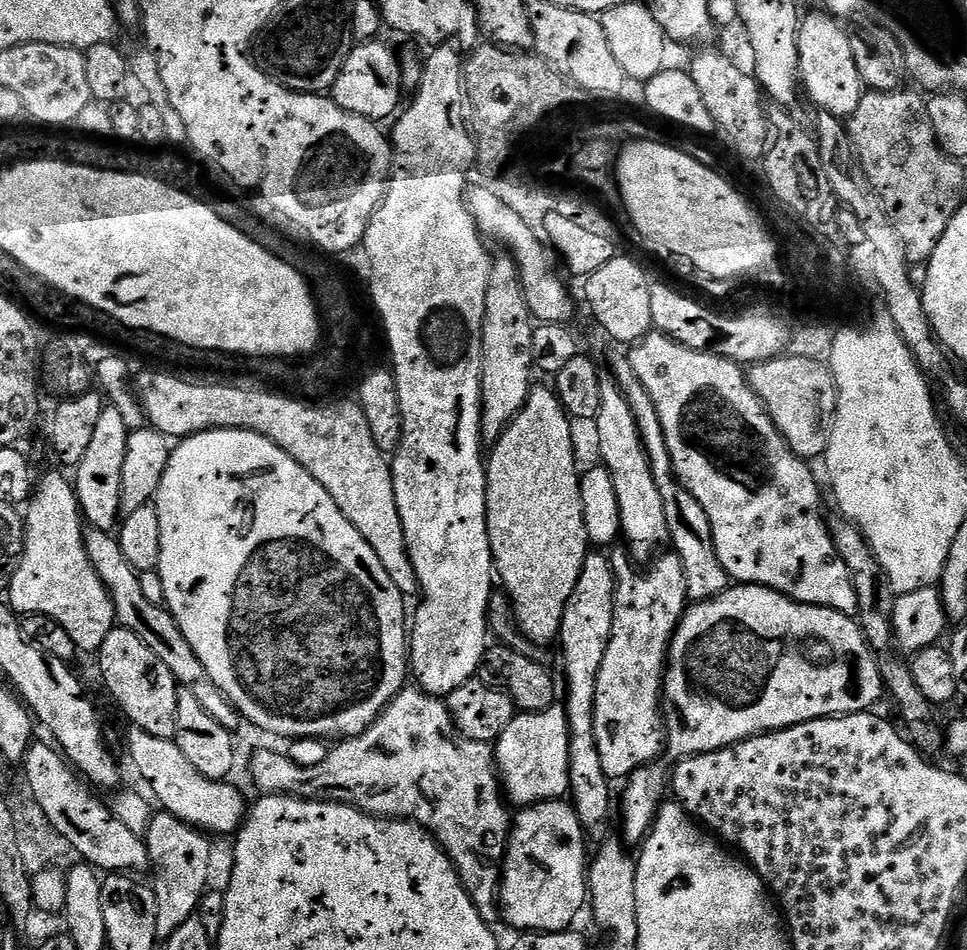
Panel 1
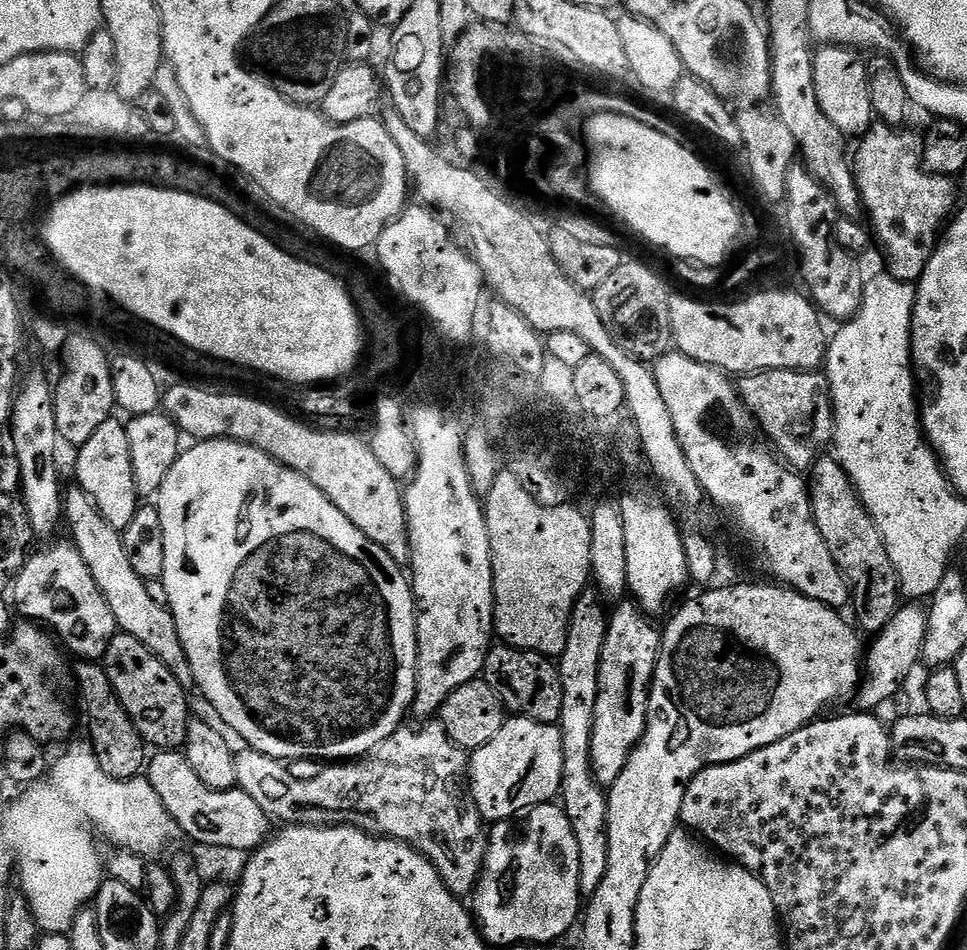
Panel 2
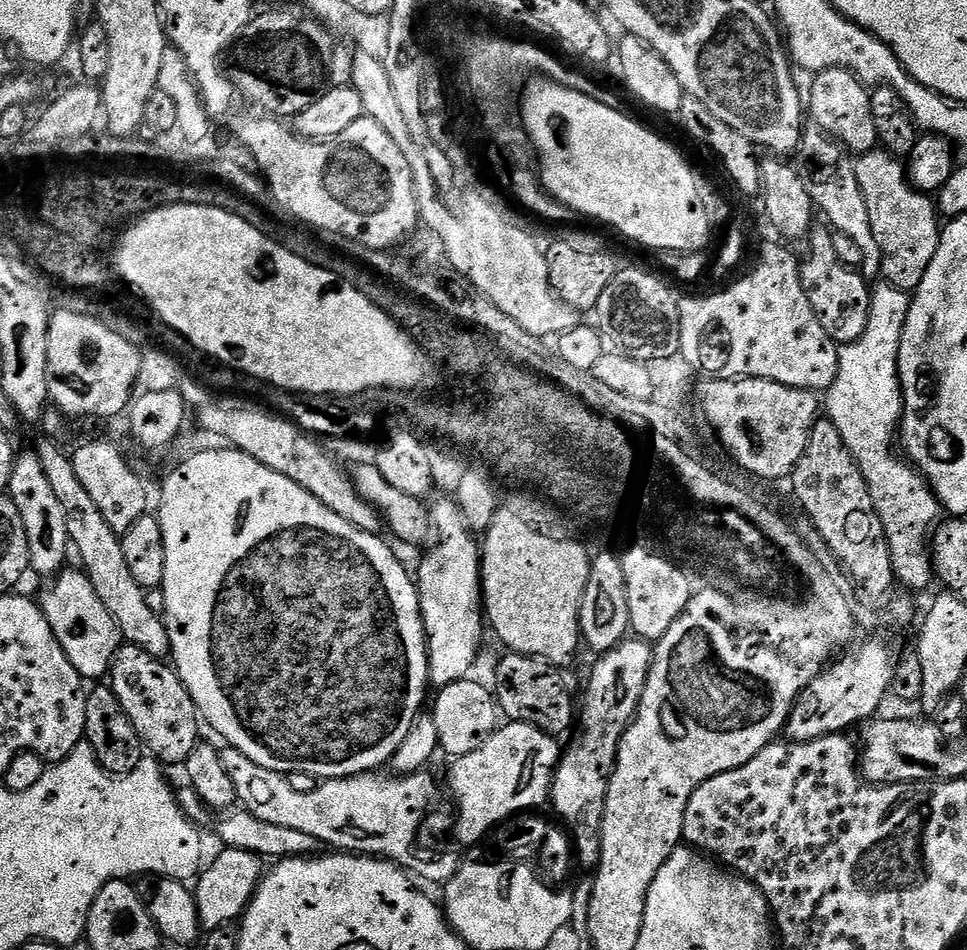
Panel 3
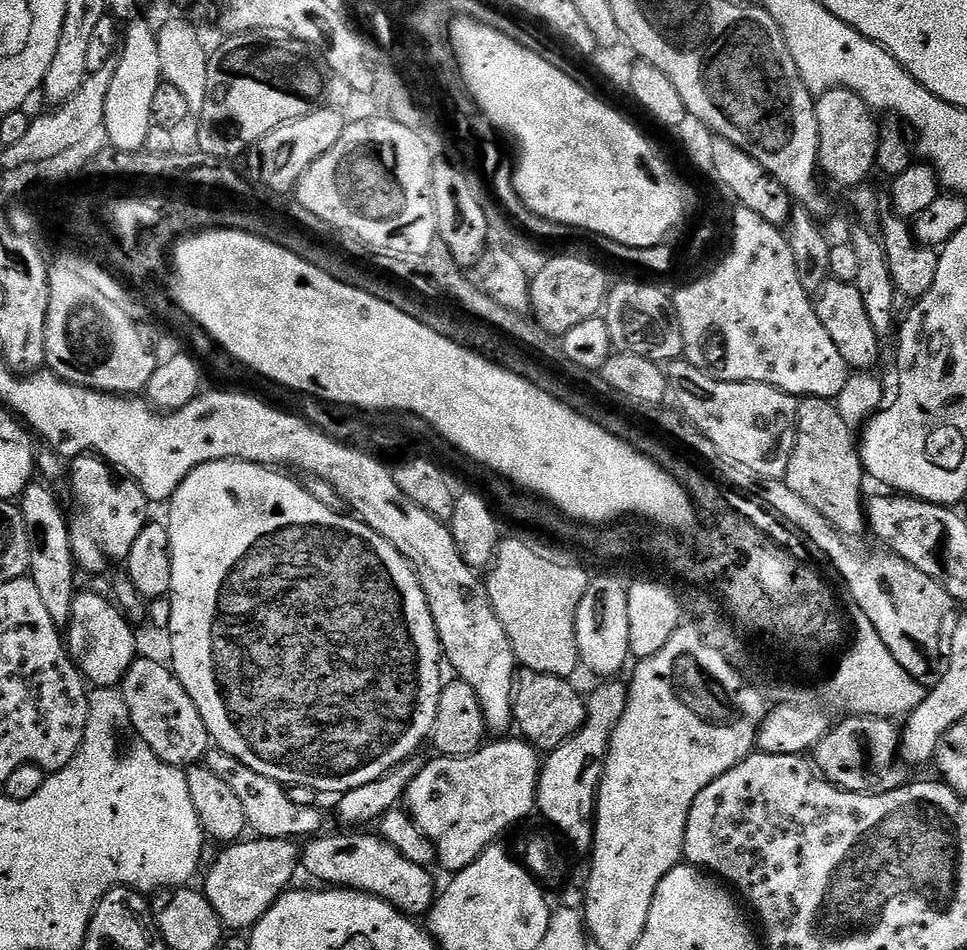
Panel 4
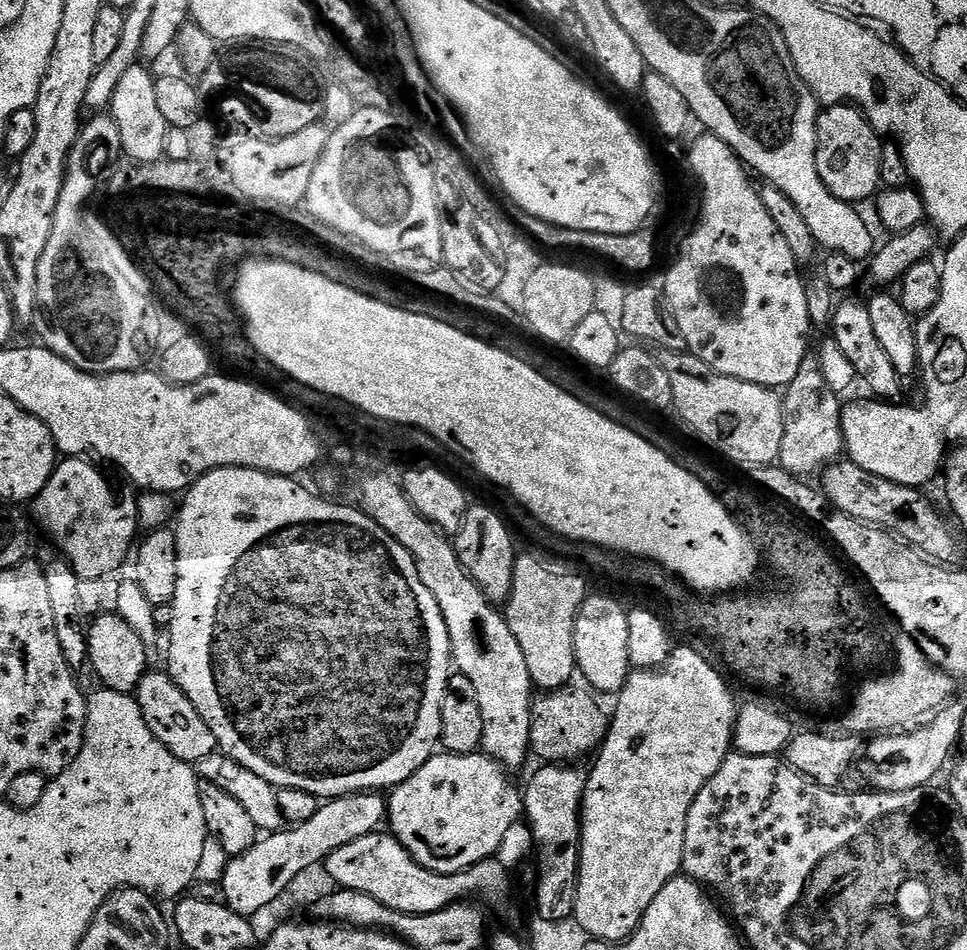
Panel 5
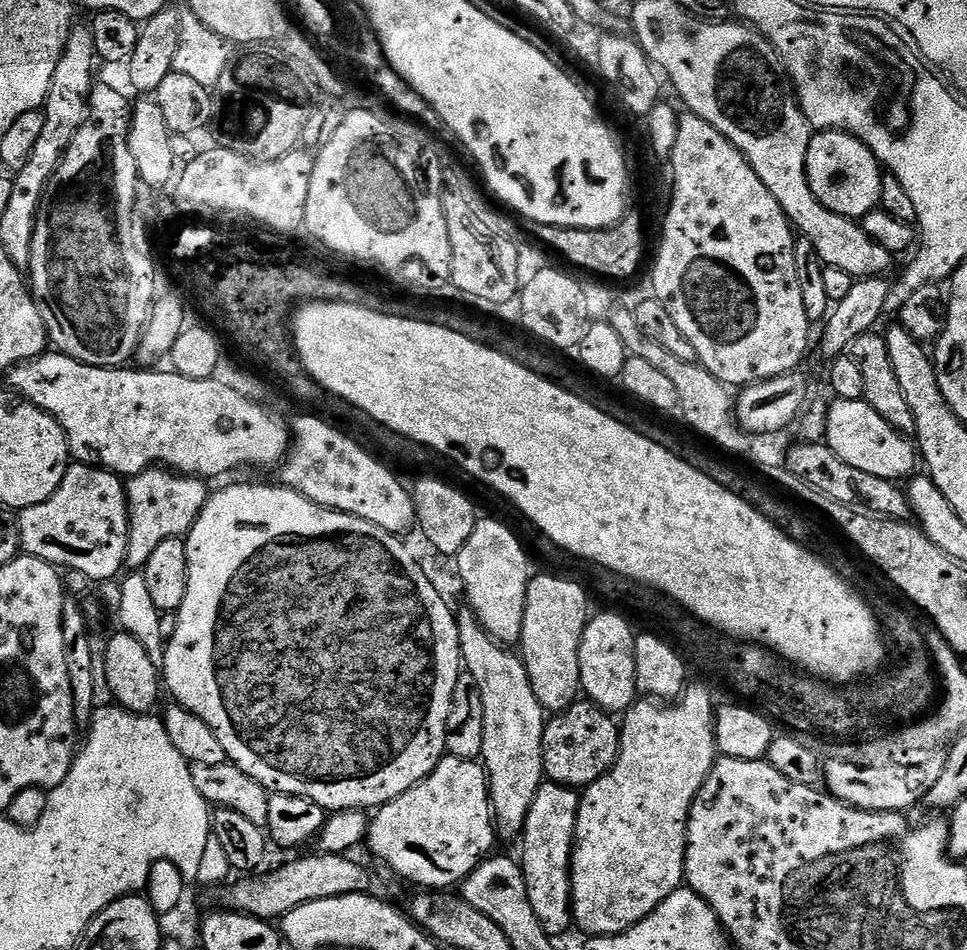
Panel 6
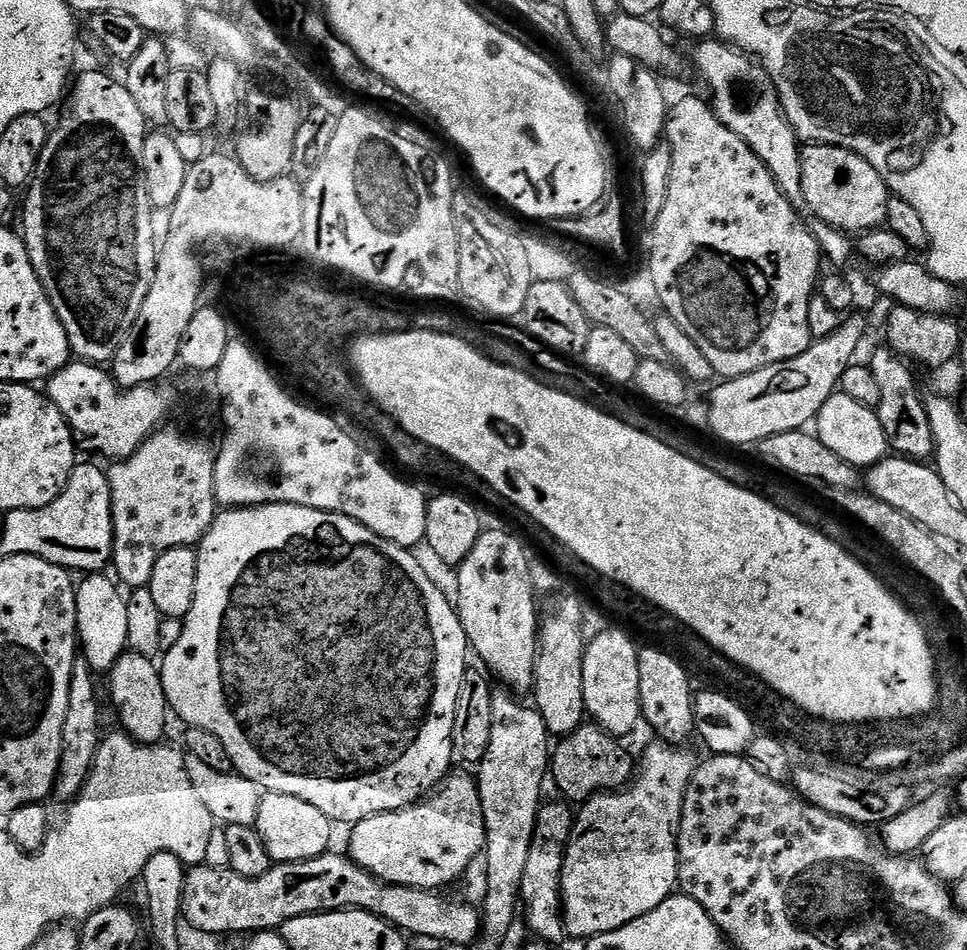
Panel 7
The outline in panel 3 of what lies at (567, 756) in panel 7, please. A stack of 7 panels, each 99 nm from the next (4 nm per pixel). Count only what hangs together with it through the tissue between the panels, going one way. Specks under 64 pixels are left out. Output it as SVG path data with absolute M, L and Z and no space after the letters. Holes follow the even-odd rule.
M508 652L496 668L494 695L500 711L509 721L529 724L542 730L548 736L563 737L563 732L571 733L578 720L578 704L572 701L568 680L561 669L547 664L537 656L523 656ZM572 728L572 729L571 729Z

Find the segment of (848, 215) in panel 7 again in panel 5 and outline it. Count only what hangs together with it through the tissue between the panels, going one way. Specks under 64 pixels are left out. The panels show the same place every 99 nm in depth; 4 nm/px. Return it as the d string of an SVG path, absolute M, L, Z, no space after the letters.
M833 104L817 115L816 165L826 190L830 190L834 198L853 206L860 206L863 200L871 201L881 187L883 149L880 133L873 130L859 108L851 104Z

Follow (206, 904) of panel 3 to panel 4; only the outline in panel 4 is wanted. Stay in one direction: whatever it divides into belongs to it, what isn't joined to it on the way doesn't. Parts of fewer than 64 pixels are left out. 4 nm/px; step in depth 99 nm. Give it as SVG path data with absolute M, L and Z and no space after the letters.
M241 839L233 842L217 855L212 867L207 869L202 893L217 912L223 927L228 930L251 930L274 906L278 897L289 891L292 879L300 868L300 848L291 839L265 840Z

